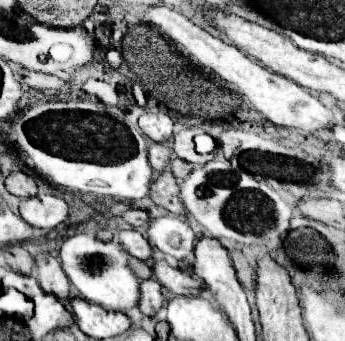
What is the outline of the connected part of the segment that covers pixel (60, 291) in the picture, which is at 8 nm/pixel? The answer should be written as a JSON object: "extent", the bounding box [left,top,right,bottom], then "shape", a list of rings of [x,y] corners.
{"extent":[34,254,72,300],"shape":[[[44,254],[34,256],[34,260],[36,260],[36,278],[40,288],[48,294],[54,294],[60,300],[68,300],[72,296],[72,290],[68,284],[68,276],[64,276],[64,270],[60,268],[60,262],[54,256],[46,260]]]}

